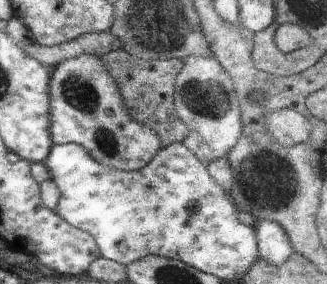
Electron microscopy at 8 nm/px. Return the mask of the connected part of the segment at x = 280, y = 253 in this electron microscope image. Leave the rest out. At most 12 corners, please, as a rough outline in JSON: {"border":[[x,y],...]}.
{"border":[[260,222],[260,261],[282,266],[293,252],[286,230]]}

